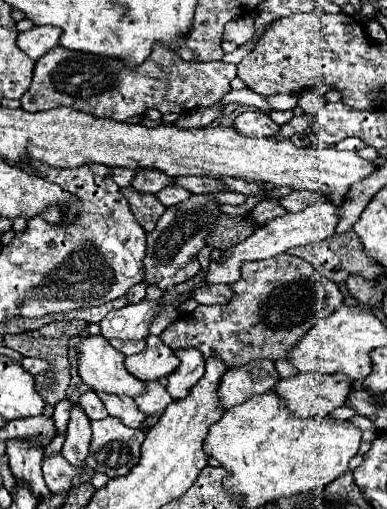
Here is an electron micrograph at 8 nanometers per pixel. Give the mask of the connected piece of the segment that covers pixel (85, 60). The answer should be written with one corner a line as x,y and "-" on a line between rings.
154,43
150,57
134,69
128,69
124,61
118,61
116,57
54,47
36,61
32,85
22,95
20,107
30,113
72,107
76,111
114,121
142,117
148,109
182,115
198,107
210,107
218,103
230,91
230,81
234,77
236,65
228,65
224,61
184,61
164,43

